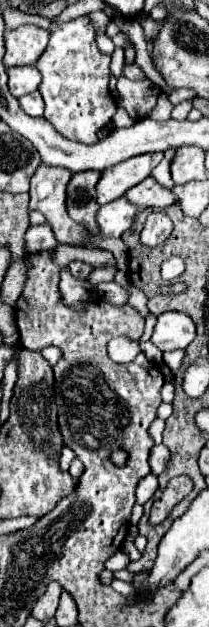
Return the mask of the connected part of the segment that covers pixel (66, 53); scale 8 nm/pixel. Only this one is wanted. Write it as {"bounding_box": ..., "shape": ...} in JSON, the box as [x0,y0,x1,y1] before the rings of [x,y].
{"bounding_box":[37,16,115,144],"shape":[[[79,16],[73,22],[57,24],[51,32],[49,46],[37,60],[37,70],[43,76],[39,92],[45,100],[45,118],[67,138],[83,144],[97,142],[97,132],[105,128],[115,114],[115,100],[109,92],[111,56],[99,52],[95,28],[89,16]]]}

